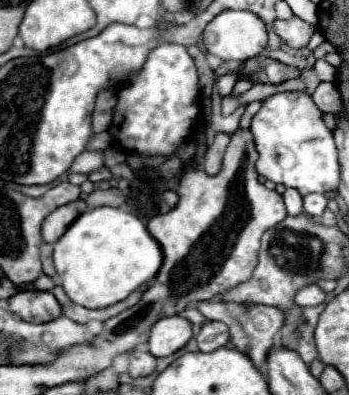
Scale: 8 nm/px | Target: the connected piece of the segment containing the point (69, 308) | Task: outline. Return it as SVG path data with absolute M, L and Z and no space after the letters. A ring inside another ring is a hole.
M55 286L51 292L53 292L53 296L57 298L57 302L61 304L63 314L65 314L65 316L69 316L69 318L71 318L71 320L75 320L75 322L81 322L81 324L85 324L85 322L89 322L89 320L101 320L101 322L105 322L107 318L117 316L117 314L119 314L119 312L123 312L125 308L129 308L129 306L137 304L137 300L139 300L139 292L133 292L127 300L117 302L117 304L109 306L109 308L89 310L89 308L85 308L85 306L73 304L73 302L67 298L67 294L63 292L63 288L61 288L61 286Z

